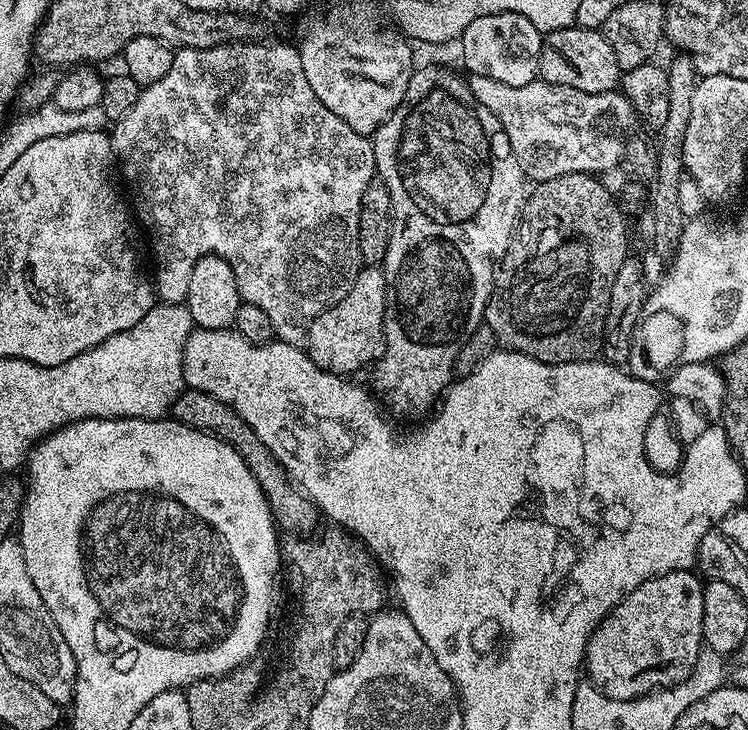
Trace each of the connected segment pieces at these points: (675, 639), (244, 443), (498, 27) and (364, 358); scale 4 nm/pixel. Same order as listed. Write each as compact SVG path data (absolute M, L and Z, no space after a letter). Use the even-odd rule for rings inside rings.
M692 570L687 572L667 572L661 576L650 578L646 582L642 582L642 586L638 586L633 592L626 594L624 600L619 600L618 603L612 607L608 617L592 632L592 637L588 640L588 648L584 652L583 667L586 669L587 679L599 692L606 694L610 698L614 698L615 700L633 700L639 696L649 696L651 692L656 691L658 688L672 688L676 684L681 684L686 678L690 678L690 674L694 670L694 662L698 658L700 649L704 644L704 635L702 634L703 597L704 584L702 583L701 577Z
M185 387L178 399L173 402L170 416L179 424L185 424L203 432L211 432L213 436L222 438L230 446L234 446L234 450L238 450L238 454L242 454L246 466L250 466L258 486L262 486L262 490L266 494L272 516L275 517L277 525L283 531L285 528L288 534L310 536L321 527L319 524L320 520L322 521L322 513L316 507L316 503L293 484L288 471L273 458L272 453L266 450L262 438L258 438L258 434L254 434L254 430L246 422L246 418L242 418L242 414L235 412L226 402L205 392L199 392L196 388Z
M499 12L486 14L486 18L474 18L458 41L460 56L471 75L495 78L497 82L506 82L506 86L526 86L538 79L543 45L544 36L534 22L517 12Z
M380 266L361 267L358 278L354 278L354 286L350 286L350 294L342 298L334 306L330 306L320 316L314 318L314 322L308 331L306 351L310 359L322 370L332 372L336 376L347 377L356 374L359 368L364 368L379 360L384 353L384 311L386 310L386 278L384 269Z

